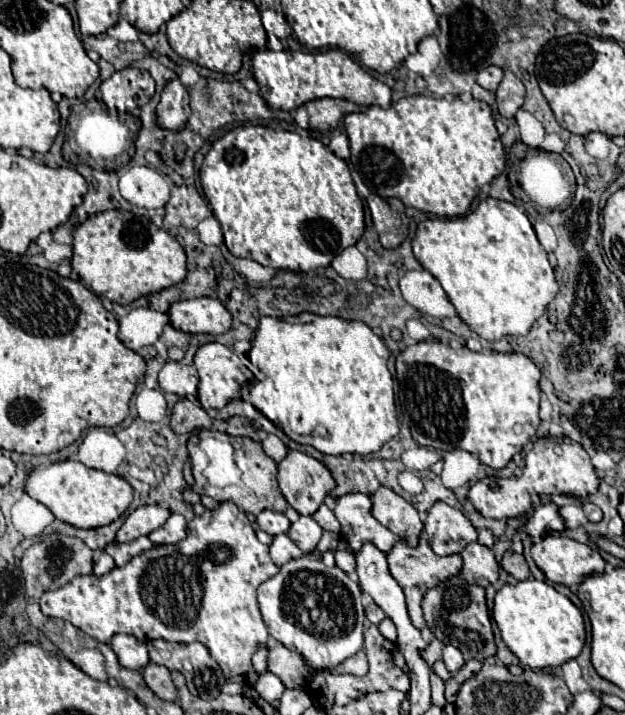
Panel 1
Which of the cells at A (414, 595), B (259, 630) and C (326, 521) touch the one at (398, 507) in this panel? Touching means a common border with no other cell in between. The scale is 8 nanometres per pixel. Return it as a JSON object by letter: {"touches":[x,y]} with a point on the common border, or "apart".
{"A":{"touches":[411,544]},"B":"apart","C":"apart"}

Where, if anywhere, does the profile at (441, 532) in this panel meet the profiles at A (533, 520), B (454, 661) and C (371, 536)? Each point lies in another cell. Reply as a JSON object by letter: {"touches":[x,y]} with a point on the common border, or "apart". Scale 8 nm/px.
{"A":"apart","B":"apart","C":"apart"}

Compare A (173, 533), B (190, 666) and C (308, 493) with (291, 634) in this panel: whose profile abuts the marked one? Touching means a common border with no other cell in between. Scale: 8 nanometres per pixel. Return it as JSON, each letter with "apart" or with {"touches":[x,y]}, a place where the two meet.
{"A":"apart","B":"apart","C":"apart"}

